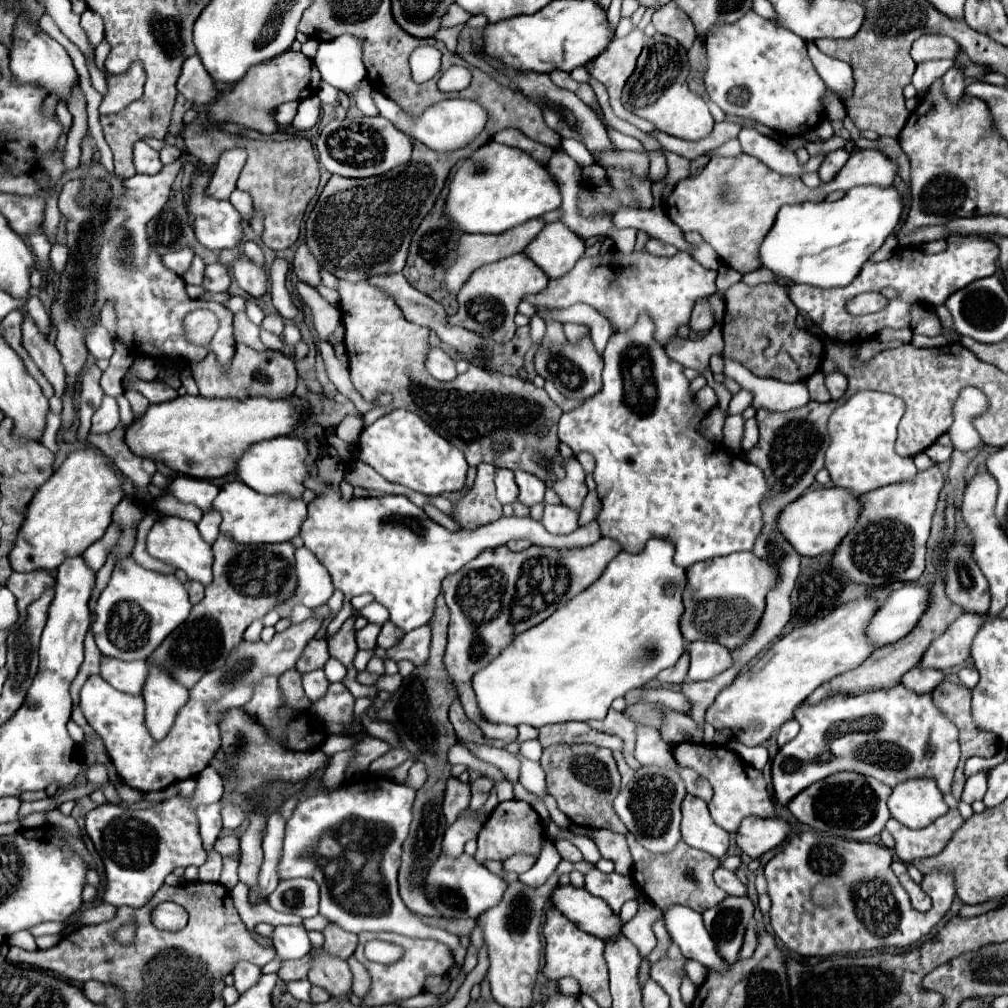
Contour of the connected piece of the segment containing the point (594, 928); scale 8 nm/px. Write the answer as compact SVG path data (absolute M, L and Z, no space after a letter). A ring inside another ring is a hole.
M557 883L551 889L549 899L567 919L577 923L583 931L601 937L603 941L609 941L621 933L623 923L619 921L619 915L615 915L605 901L593 897L583 887Z

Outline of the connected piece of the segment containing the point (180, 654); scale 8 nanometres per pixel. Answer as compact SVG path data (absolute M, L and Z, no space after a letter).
M225 533L213 543L213 583L205 589L201 603L193 605L191 615L181 623L147 659L167 671L185 689L195 687L205 671L223 667L229 653L243 641L243 631L255 621L263 619L271 609L289 601L297 589L295 573L295 545L243 545Z

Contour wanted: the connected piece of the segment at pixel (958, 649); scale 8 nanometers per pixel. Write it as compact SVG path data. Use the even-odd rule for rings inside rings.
M961 615L955 619L943 635L933 639L933 643L923 653L919 667L923 669L951 669L957 665L963 665L971 641L977 633L977 629L983 625L983 615Z

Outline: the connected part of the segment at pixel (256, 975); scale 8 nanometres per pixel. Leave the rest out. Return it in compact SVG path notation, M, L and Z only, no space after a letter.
M243 961L243 963L237 963L237 969L233 969L231 975L235 977L235 989L239 993L245 993L253 985L257 985L257 981L261 979L261 969L253 963Z

